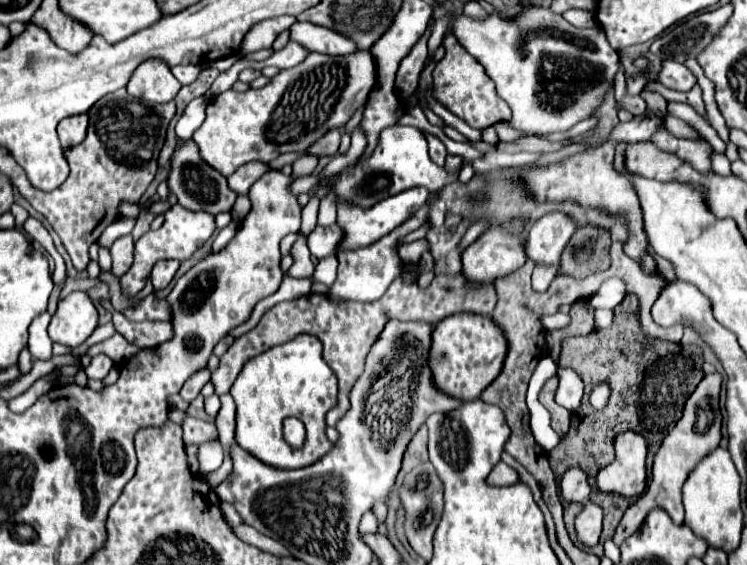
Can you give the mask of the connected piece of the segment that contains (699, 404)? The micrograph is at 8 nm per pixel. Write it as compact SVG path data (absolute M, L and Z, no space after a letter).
M709 373L693 391L693 395L689 397L689 401L685 403L683 409L683 417L679 419L679 423L673 427L673 431L665 437L665 441L661 443L657 455L655 455L655 463L653 463L653 477L651 483L647 485L645 493L633 503L629 505L629 509L623 513L621 523L617 525L617 531L613 535L615 543L621 545L625 541L625 537L633 535L641 523L645 521L647 513L651 509L655 509L657 505L665 507L665 511L673 517L673 521L683 523L683 503L681 503L681 487L687 479L687 475L693 471L693 467L701 461L701 457L709 455L713 449L719 447L721 441L721 425L723 425L723 415L719 409L719 391L721 391L721 381L723 377L719 373Z

